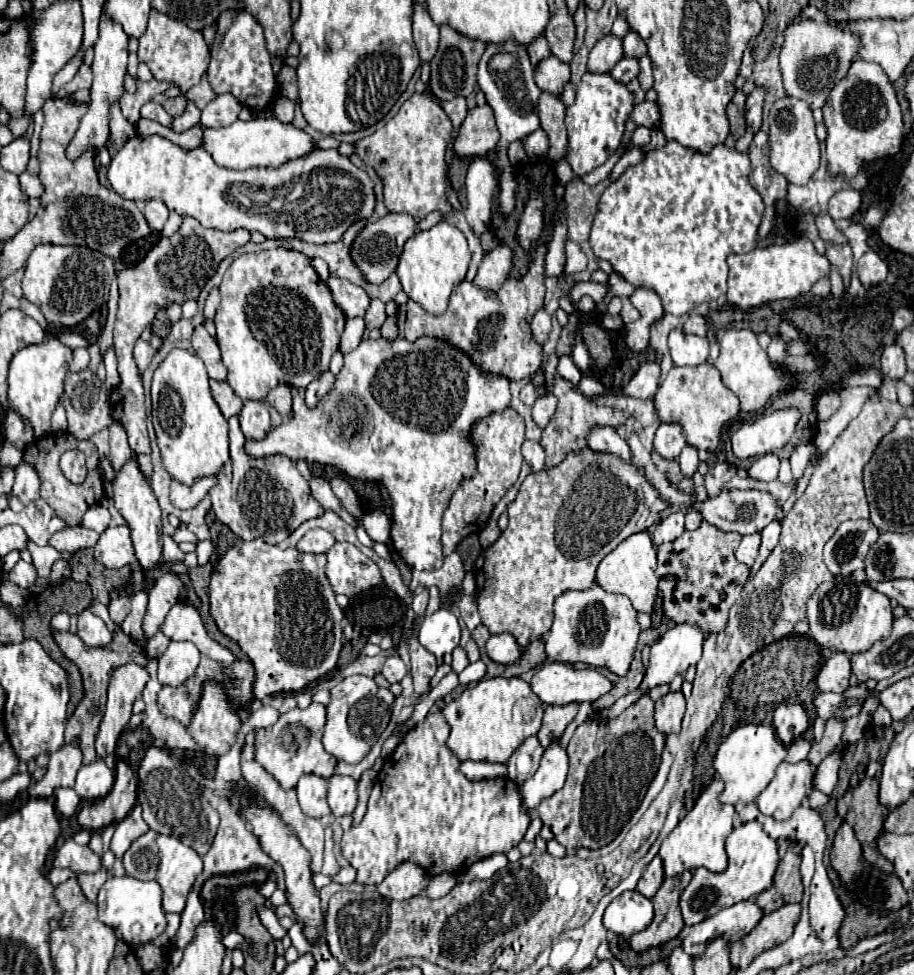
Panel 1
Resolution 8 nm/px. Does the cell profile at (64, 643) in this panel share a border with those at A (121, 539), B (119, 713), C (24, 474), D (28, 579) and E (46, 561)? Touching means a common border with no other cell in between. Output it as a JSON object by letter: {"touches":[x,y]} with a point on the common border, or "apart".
{"A":"apart","B":{"touches":[106,700]},"C":"apart","D":"apart","E":"apart"}

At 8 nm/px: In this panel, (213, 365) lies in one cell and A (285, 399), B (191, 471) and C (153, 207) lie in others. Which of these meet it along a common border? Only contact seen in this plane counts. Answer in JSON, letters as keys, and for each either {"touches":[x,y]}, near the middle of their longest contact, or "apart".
{"A":"apart","B":{"touches":[203,363]},"C":"apart"}

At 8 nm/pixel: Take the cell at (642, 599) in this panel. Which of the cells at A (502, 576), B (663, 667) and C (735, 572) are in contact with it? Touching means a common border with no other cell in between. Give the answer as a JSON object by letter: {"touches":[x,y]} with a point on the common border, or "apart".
{"A":{"touches":[613,550]},"B":"apart","C":{"touches":[656,568]}}

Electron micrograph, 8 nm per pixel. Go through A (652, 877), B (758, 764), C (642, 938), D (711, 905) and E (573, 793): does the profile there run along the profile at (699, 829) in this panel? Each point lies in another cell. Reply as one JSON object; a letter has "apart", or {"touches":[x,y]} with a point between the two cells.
{"A":{"touches":[662,864]},"B":{"touches":[720,792]},"C":{"touches":[675,875]},"D":{"touches":[726,855]},"E":"apart"}

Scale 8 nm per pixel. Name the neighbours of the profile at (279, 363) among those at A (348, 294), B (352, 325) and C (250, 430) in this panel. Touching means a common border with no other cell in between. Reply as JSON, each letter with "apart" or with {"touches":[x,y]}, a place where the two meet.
{"A":{"touches":[333,300]},"B":{"touches":[342,333]},"C":{"touches":[254,398]}}

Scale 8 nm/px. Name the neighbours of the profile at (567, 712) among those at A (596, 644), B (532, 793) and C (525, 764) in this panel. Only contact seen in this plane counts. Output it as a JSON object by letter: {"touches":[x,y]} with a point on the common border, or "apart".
{"A":"apart","B":{"touches":[552,740]},"C":{"touches":[539,742]}}

